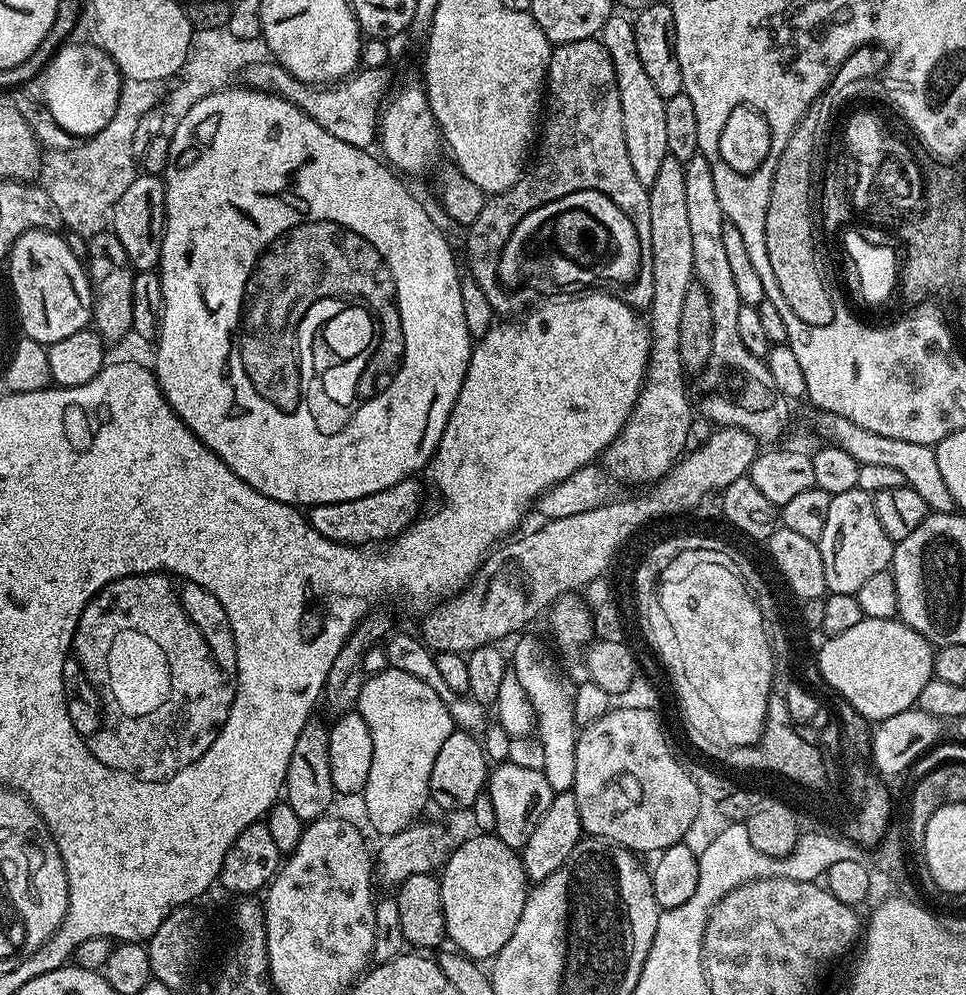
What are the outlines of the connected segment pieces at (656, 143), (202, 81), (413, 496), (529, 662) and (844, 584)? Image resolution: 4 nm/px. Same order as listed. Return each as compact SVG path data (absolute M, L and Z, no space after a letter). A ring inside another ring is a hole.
M614 14L602 26L598 34L601 46L610 54L614 62L618 102L622 102L622 131L626 134L626 154L630 154L630 166L642 186L652 187L654 178L658 178L658 169L662 158L668 156L666 146L666 106L662 94L654 90L650 77L638 58L638 46L634 43L633 21L624 14Z
M226 26L220 28L197 27L191 36L190 47L186 52L183 71L186 83L178 87L172 94L176 100L184 100L187 105L200 101L213 91L217 91L229 83L234 74L243 73L252 64L271 61L268 43L261 36L258 39L237 38Z
M409 478L386 490L378 490L378 494L366 494L366 498L314 504L307 509L306 515L310 526L314 526L322 538L330 538L330 542L335 544L372 546L380 542L376 540L391 542L416 521L425 507L424 488L418 481L419 479Z
M530 633L519 635L514 642L517 643L512 650L512 656L510 652L510 668L515 672L535 712L535 729L542 748L540 769L553 793L571 791L577 757L576 740L579 736L574 718L577 683L562 672L547 644Z
M860 488L832 497L826 527L818 541L829 593L854 594L873 574L883 572L891 565L894 542L886 530L882 530L882 522L878 522L878 514L874 514L872 498L873 493Z

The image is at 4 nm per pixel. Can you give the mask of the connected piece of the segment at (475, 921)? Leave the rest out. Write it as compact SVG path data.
M495 834L475 835L461 844L459 841L453 847L438 879L442 890L444 931L450 944L452 940L451 947L471 960L488 962L500 953L506 942L510 942L510 934L514 934L514 926L518 926L518 918L522 918L524 903L528 900L530 881L524 870L521 853L517 849L506 846L506 842L502 842Z

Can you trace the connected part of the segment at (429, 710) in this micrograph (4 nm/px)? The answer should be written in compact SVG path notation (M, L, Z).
M391 667L365 679L356 708L366 718L374 742L370 778L362 793L364 812L380 838L387 838L424 816L424 807L430 804L430 770L434 770L434 758L438 758L442 742L450 738L454 723L446 705L425 681Z

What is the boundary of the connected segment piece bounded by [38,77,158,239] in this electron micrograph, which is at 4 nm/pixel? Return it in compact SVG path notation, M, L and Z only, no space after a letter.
M125 77L114 116L98 134L87 137L74 152L46 150L41 155L38 182L57 203L69 231L88 239L111 229L114 208L136 175L133 164L128 162L133 132L142 117L155 109L155 88L154 82Z

